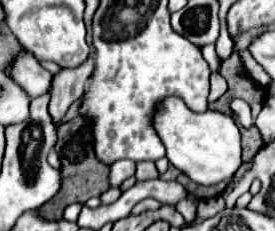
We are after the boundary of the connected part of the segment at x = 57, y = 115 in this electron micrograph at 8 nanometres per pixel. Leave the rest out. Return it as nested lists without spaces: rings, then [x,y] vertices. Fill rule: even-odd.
[[[89,58],[79,68],[65,68],[53,78],[49,114],[55,124],[61,122],[65,118],[69,106],[83,96],[91,74],[93,74],[93,58]]]

